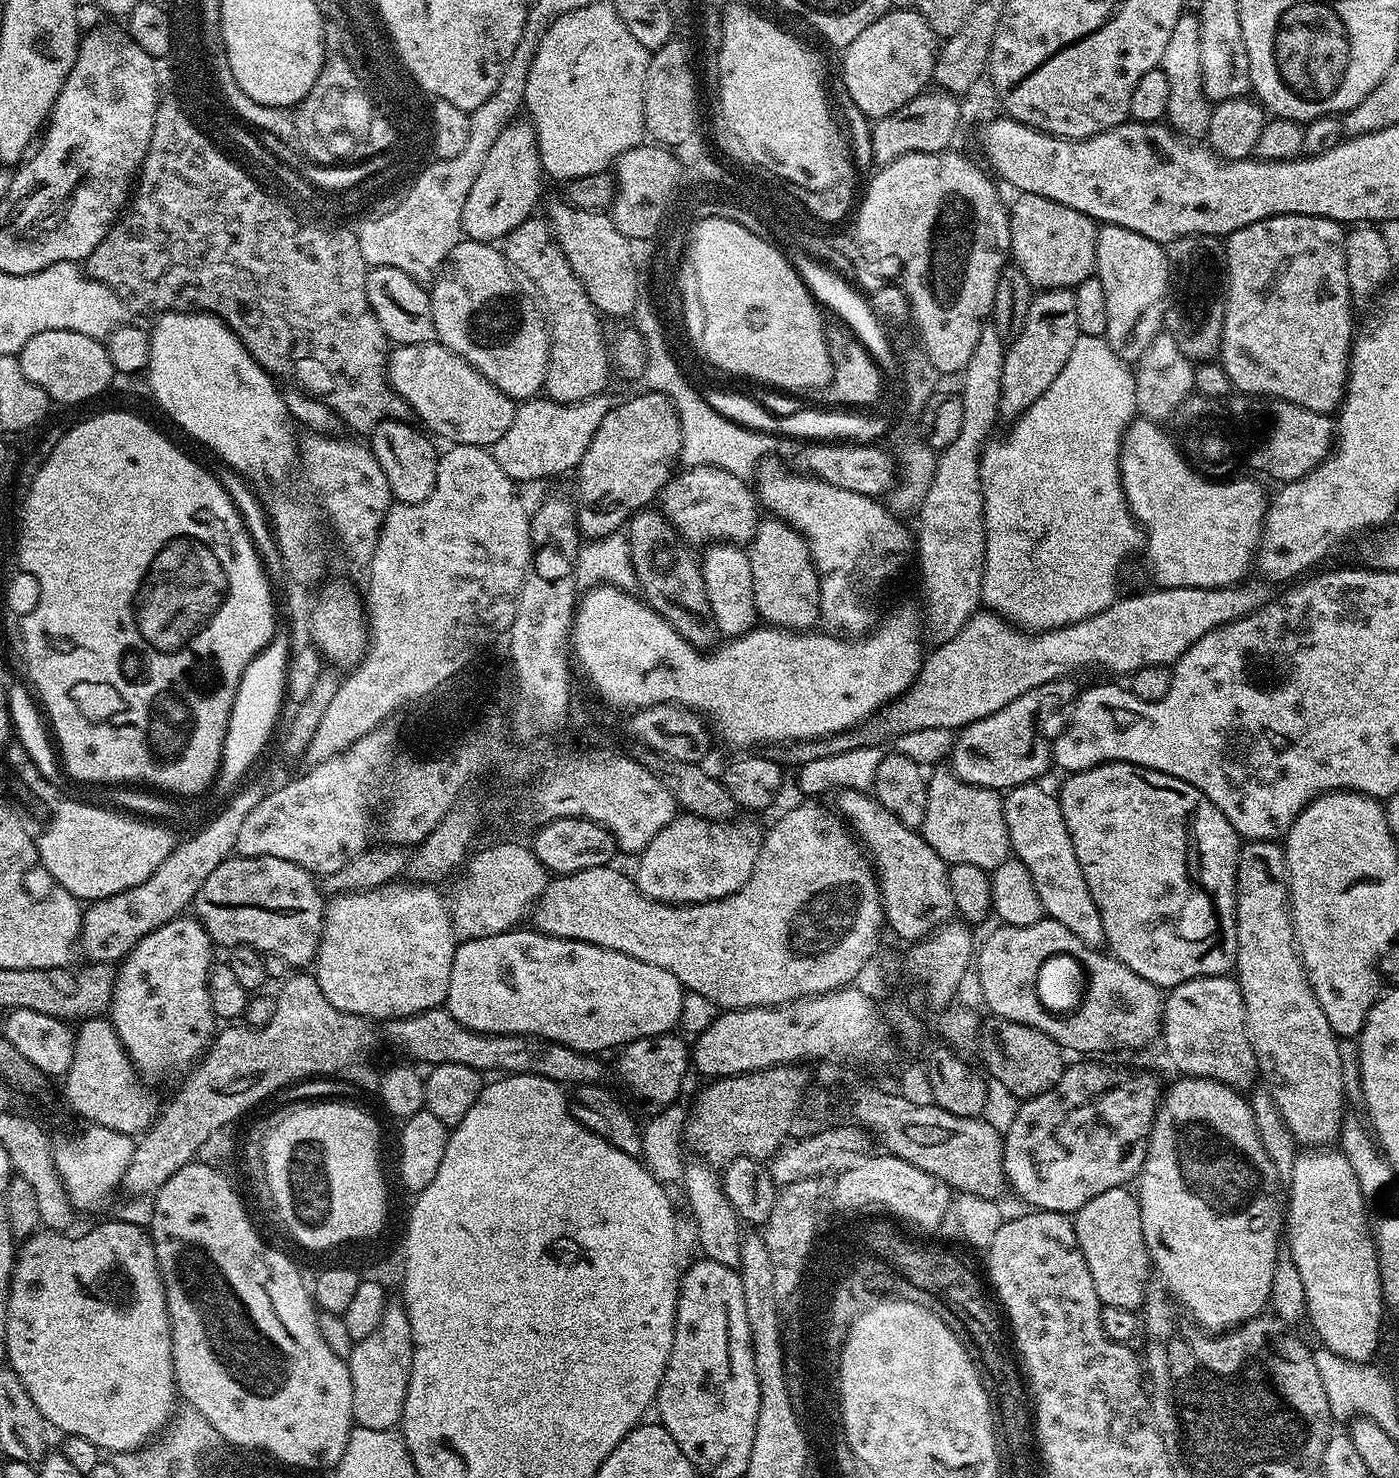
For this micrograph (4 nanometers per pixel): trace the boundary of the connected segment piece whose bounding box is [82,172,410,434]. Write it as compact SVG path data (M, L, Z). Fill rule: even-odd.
M139 172L126 211L121 215L120 219L112 225L112 229L108 231L106 238L102 238L102 242L98 242L98 246L94 246L94 250L82 264L83 271L87 273L91 279L102 282L110 290L114 290L114 294L118 294L118 298L133 313L156 312L155 314L163 314L165 312L207 312L209 317L221 320L221 322L232 331L232 335L239 338L241 349L247 352L249 357L255 360L257 365L263 368L267 375L273 378L289 376L292 382L298 385L301 391L316 397L317 400L323 400L327 403L330 410L341 420L345 429L349 430L349 428L353 428L354 431L364 432L364 434L371 433L372 429L377 428L384 420L408 420L410 416L410 409L408 404L404 401L404 397L396 393L396 389L393 388L391 382L388 380L390 341L388 335L382 330L382 322L378 322L378 318L370 306L370 298L366 294L366 278L368 277L369 267L368 263L362 258L362 246L358 246L358 240L352 240L352 236L348 236L348 232L320 232L320 228L296 228L296 224L292 224L292 220L288 220L288 216L284 216L284 212L280 212L280 208L276 208L276 204L272 204L272 200L264 200L264 196L260 196L260 192L256 192L256 188L252 188L252 180L244 180L244 176L240 176L240 172L204 172L204 174L202 174L202 172Z

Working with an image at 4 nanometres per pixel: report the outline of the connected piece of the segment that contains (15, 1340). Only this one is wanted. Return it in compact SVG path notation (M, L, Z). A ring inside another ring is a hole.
M104 1220L101 1224L94 1225L89 1232L82 1233L81 1236L72 1235L65 1234L63 1231L41 1230L19 1245L18 1255L12 1265L12 1283L8 1289L6 1359L9 1361L7 1360L7 1363L12 1371L18 1374L18 1378L22 1378L22 1386L30 1390L30 1398L34 1398L34 1406L38 1406L38 1410L53 1429L61 1428L62 1433L69 1436L86 1438L100 1450L109 1448L109 1453L112 1454L134 1452L145 1447L171 1421L174 1409L177 1407L176 1400L178 1401L176 1375L172 1365L172 1327L168 1321L168 1306L164 1303L164 1282L160 1279L156 1251L152 1245L151 1235L128 1220ZM115 1268L132 1283L132 1305L129 1308L119 1308L112 1301L112 1292L108 1289L108 1275Z

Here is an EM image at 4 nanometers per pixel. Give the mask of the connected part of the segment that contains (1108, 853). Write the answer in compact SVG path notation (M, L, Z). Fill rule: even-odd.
M1099 764L1085 772L1074 772L1067 777L1068 781L1058 791L1062 818L1066 818L1066 830L1070 830L1070 842L1074 842L1074 854L1078 854L1078 866L1082 866L1082 874L1086 877L1086 886L1090 886L1090 894L1094 898L1094 906L1098 906L1098 914L1102 918L1102 930L1111 955L1121 960L1134 974L1142 974L1146 982L1156 985L1161 990L1177 988L1182 982L1190 982L1203 976L1226 976L1236 967L1236 951L1238 950L1238 934L1236 933L1236 867L1240 857L1242 838L1234 830L1234 826L1190 782L1182 782L1182 778L1174 778L1170 774L1162 774L1158 770L1143 768L1137 764Z

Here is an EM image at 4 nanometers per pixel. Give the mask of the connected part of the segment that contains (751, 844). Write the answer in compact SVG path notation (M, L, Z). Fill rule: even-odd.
M677 814L666 827L658 830L654 838L639 853L634 871L636 888L643 896L663 904L701 904L711 900L721 900L746 886L746 878L758 862L758 850L762 839L762 828L750 821L741 824L726 820L703 820L701 816Z

